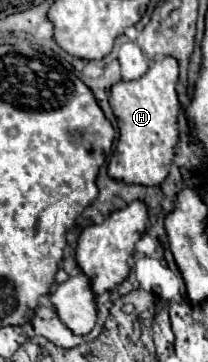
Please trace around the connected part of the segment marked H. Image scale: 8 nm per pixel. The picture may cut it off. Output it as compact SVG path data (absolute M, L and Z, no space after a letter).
M172 56L152 62L150 70L130 82L118 82L110 90L110 106L118 120L118 146L110 158L108 172L116 180L126 180L126 184L158 186L166 180L170 164L178 148L178 112L180 102L176 94L178 82L178 60Z

